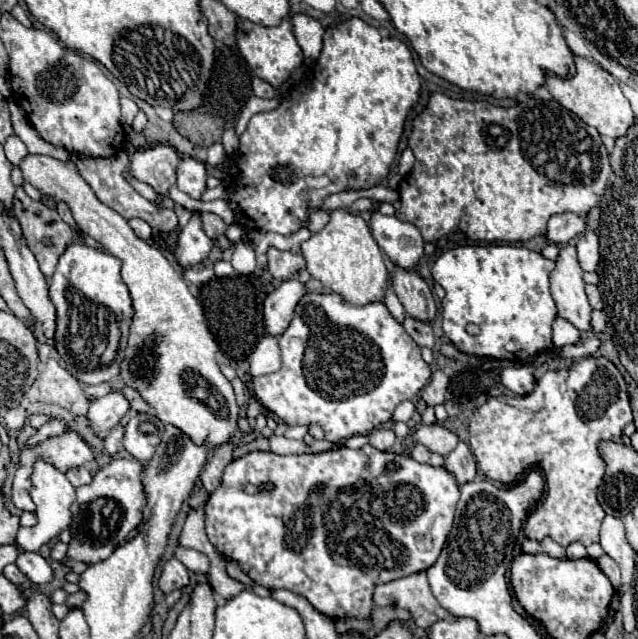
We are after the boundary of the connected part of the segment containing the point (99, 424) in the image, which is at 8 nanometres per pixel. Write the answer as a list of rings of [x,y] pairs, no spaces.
[[[112,391],[110,395],[90,403],[88,409],[90,429],[94,431],[96,437],[104,439],[116,425],[120,425],[126,413],[128,413],[128,401],[122,397],[120,391]]]

